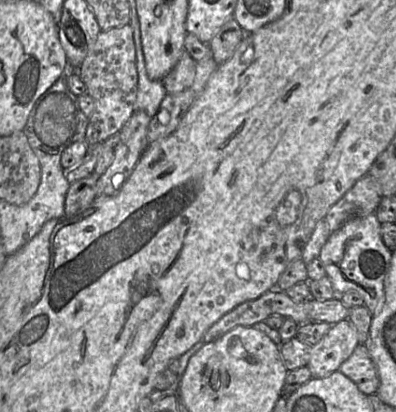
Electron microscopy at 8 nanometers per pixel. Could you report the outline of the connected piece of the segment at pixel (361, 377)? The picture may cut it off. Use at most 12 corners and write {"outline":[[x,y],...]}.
{"outline":[[359,343],[339,370],[365,395],[380,385],[366,346]]}

